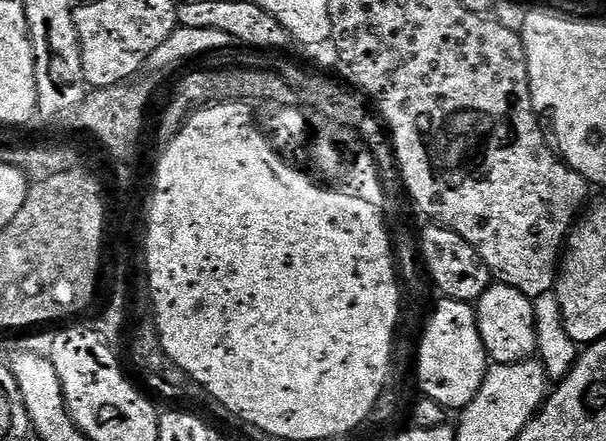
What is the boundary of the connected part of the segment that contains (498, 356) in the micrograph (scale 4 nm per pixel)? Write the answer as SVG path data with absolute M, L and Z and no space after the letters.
M495 282L476 304L478 328L486 354L494 363L525 363L535 358L537 343L537 318L534 316L531 296L507 283Z

